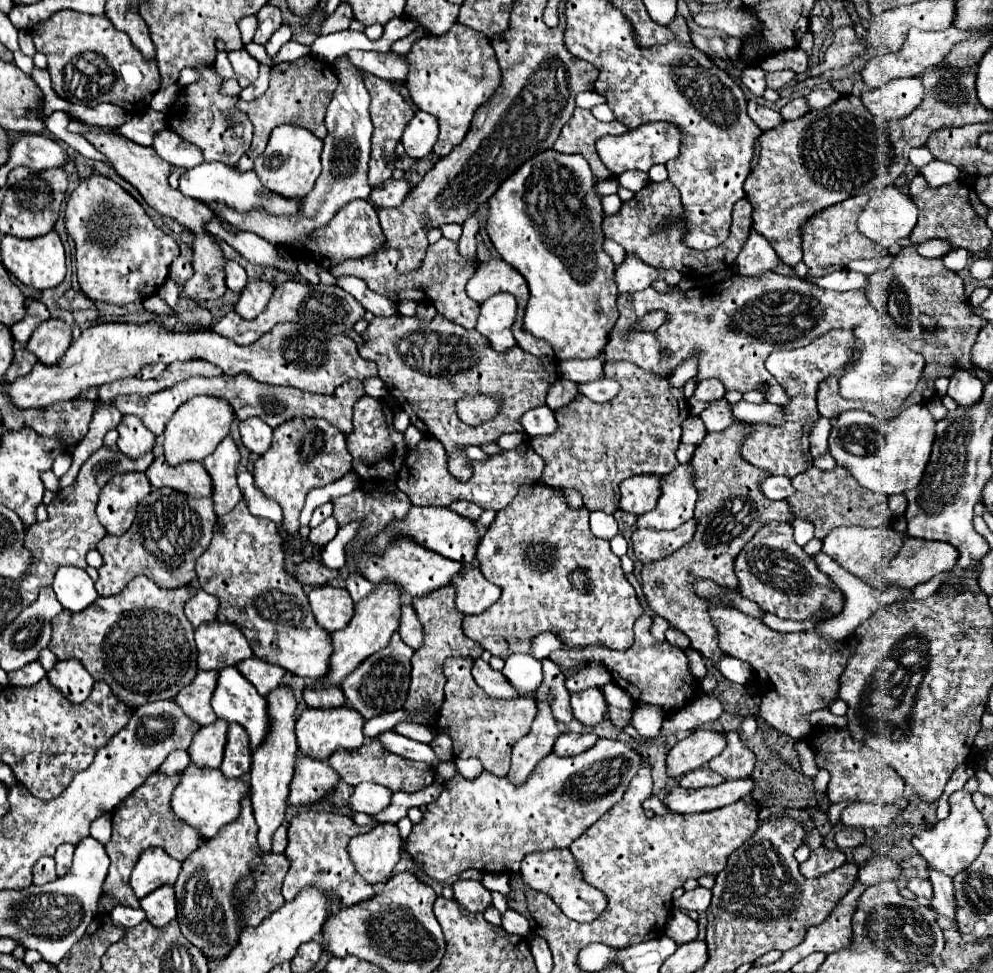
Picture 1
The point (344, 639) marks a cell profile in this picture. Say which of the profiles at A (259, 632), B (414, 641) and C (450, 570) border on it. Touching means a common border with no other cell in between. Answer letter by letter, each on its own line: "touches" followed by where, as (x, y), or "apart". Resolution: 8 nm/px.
A: touches (327, 662)
B: touches (400, 616)
C: touches (394, 586)

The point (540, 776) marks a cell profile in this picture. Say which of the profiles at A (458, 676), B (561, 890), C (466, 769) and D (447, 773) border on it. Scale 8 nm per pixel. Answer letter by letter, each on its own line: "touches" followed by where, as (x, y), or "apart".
A: touches (494, 774)
B: touches (540, 852)
C: touches (470, 779)
D: touches (451, 778)

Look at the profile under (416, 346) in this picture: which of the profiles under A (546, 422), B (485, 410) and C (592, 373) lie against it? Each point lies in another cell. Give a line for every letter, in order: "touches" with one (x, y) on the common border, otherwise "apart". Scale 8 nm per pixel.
A: touches (526, 412)
B: touches (478, 393)
C: touches (557, 370)

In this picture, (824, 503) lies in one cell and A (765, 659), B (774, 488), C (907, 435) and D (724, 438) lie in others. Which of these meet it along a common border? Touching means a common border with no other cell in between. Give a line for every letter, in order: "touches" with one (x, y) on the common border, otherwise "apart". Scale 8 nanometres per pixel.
A: apart
B: touches (794, 488)
C: touches (858, 481)
D: touches (791, 508)

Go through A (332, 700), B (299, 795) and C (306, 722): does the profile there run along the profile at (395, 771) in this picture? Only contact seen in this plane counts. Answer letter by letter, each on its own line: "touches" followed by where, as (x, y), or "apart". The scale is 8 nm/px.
A: apart
B: touches (334, 770)
C: touches (346, 750)

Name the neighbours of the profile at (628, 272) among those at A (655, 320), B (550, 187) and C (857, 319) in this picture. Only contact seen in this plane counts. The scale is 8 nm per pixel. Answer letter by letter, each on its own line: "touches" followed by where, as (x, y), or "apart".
A: apart
B: touches (613, 280)
C: touches (636, 291)

